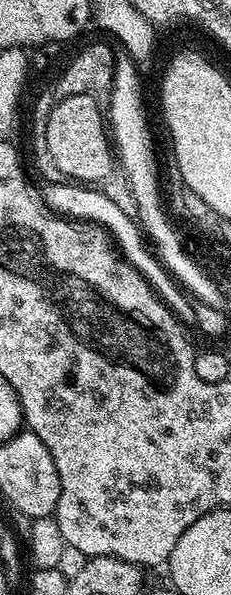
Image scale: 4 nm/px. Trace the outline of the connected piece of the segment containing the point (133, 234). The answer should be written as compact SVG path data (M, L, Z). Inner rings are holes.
M46 183L42 189L46 205L55 213L73 220L80 220L84 223L102 226L115 241L119 252L136 269L168 307L174 305L189 304L189 296L179 287L173 276L167 271L166 267L153 255L153 252L146 249L139 224L127 217L106 195L94 187L68 183L64 185Z

